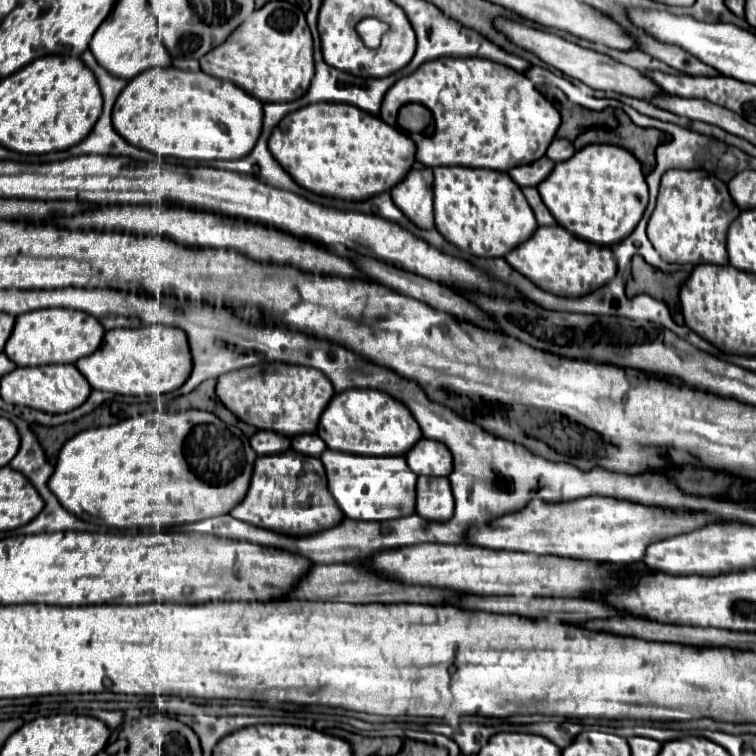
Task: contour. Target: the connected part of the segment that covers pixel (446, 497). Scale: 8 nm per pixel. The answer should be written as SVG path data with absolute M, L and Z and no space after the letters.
M418 477L416 513L428 521L448 521L454 513L454 497L448 477Z

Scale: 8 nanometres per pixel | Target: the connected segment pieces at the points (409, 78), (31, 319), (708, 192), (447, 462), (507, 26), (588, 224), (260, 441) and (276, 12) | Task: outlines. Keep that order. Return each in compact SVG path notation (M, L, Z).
M440 57L434 61L426 61L412 75L406 75L398 83L394 83L392 89L384 95L382 119L388 125L396 125L398 109L406 103L426 105L434 113L434 139L414 139L416 159L426 167L464 165L508 171L516 165L532 163L544 157L560 125L560 113L556 111L556 107L534 89L532 81L526 75L482 57Z
M38 309L16 317L14 331L4 347L4 353L18 365L52 365L52 363L76 363L82 357L92 355L104 337L104 327L96 317L76 309Z
M670 169L662 175L658 203L648 221L648 239L668 263L726 265L726 231L738 215L738 205L718 177L700 169Z
M422 437L406 453L406 461L416 475L450 475L452 473L452 455L448 447L434 439Z
M494 17L492 19L492 25L496 31L504 33L512 43L516 43L518 47L534 53L538 59L542 59L546 65L552 65L556 67L558 71L562 71L564 75L572 77L572 79L578 79L582 83L586 83L588 87L592 89L602 89L602 91L614 91L614 93L622 93L622 95L630 95L630 97L636 97L636 99L650 99L652 95L656 93L662 93L660 87L656 87L650 79L646 79L638 69L632 69L628 65L622 65L618 61L614 61L612 57L608 55L602 55L602 53L596 53L592 49L586 49L586 47L580 47L576 43L570 43L562 37L558 37L556 33L550 33L550 31L542 31L542 29L534 29L534 27L528 27L520 21L514 21L514 19L508 19L508 17Z
M586 145L572 159L556 163L538 191L558 225L584 241L608 247L634 231L648 205L648 185L638 159L616 145Z
M256 431L250 443L258 455L274 455L290 449L290 439L284 435L276 435L274 431Z
M272 1L256 9L228 39L200 59L200 69L212 77L236 83L262 103L284 103L302 97L314 77L312 35L300 7Z

